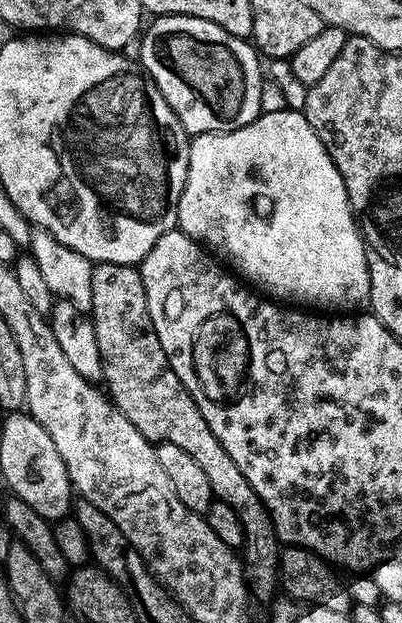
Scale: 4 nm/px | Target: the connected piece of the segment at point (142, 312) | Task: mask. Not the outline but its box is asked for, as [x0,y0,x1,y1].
[90,262,282,603]

